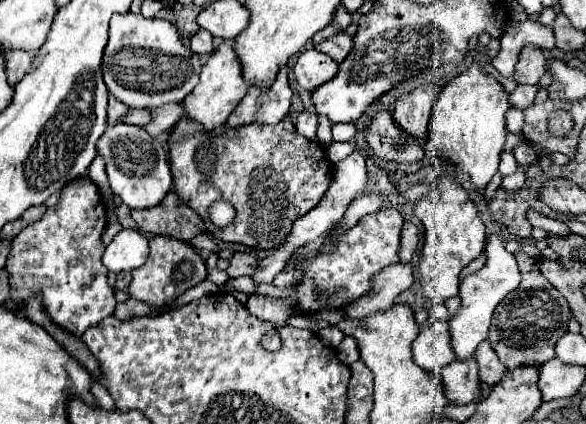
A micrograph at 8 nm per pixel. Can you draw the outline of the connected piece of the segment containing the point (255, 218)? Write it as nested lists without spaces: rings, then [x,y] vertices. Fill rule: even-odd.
[[[289,113],[277,125],[251,123],[233,129],[233,137],[217,137],[215,133],[207,133],[197,121],[181,119],[169,135],[169,155],[173,189],[201,221],[207,221],[207,207],[217,199],[231,201],[237,207],[235,221],[229,227],[217,229],[205,223],[205,231],[215,239],[241,243],[251,249],[277,249],[291,233],[293,221],[321,201],[333,179],[333,163],[327,157],[327,147],[301,137]]]

